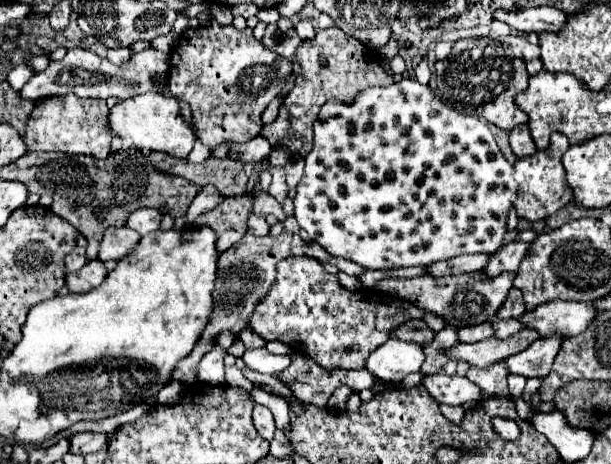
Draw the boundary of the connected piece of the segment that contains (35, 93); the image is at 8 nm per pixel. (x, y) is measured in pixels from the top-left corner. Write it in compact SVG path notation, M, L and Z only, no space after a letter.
M73 47L67 51L67 55L61 61L51 61L45 71L35 73L21 89L21 95L31 101L39 101L43 97L53 97L53 95L67 95L73 93L77 97L119 97L119 99L129 99L137 93L151 91L151 77L157 73L163 73L169 69L169 53L157 51L157 49L147 49L141 53L135 53L129 63L125 65L113 65L107 59L101 59L97 53L83 49L83 47Z

